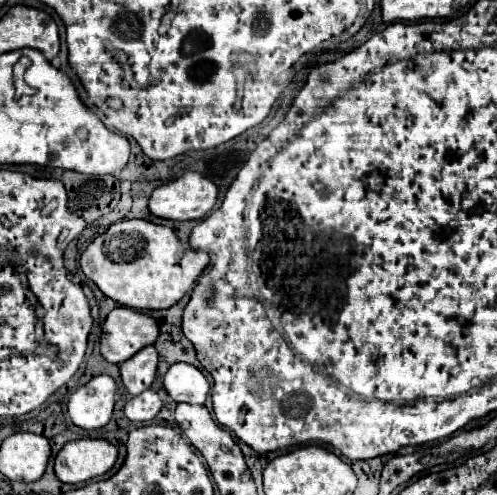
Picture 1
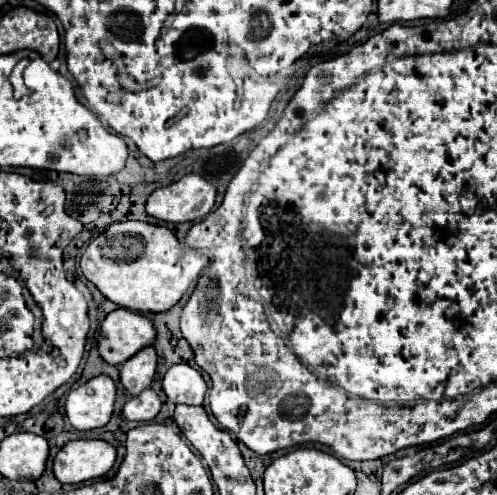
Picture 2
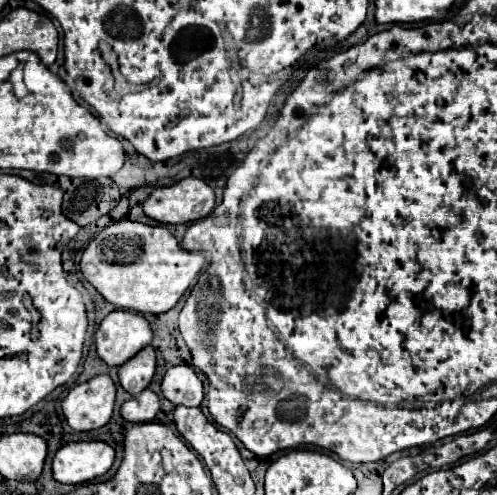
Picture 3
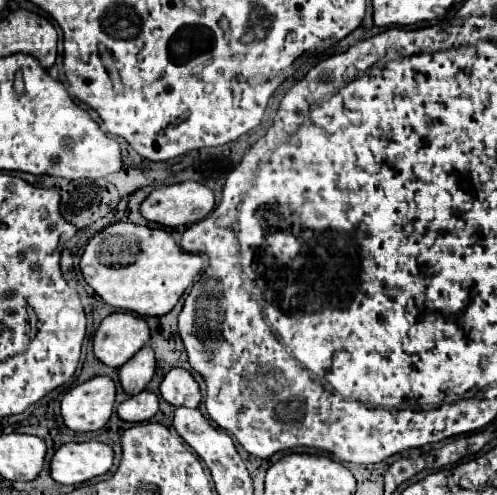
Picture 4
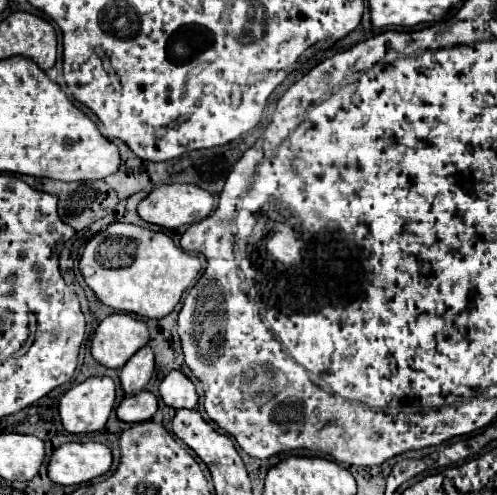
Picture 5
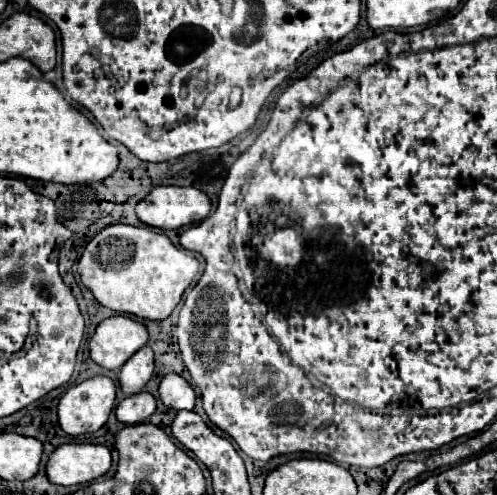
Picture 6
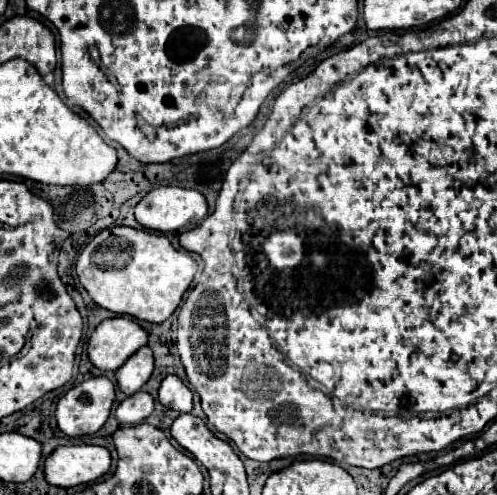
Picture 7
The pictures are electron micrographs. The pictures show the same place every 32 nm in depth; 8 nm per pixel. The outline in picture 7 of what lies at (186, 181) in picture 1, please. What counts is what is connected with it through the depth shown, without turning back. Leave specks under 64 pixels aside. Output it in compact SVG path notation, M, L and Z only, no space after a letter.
M158 186L150 190L134 208L134 216L138 224L144 230L154 230L154 232L176 232L184 226L198 224L204 220L208 214L208 204L206 198L198 190L188 190L188 188L178 188L178 186Z

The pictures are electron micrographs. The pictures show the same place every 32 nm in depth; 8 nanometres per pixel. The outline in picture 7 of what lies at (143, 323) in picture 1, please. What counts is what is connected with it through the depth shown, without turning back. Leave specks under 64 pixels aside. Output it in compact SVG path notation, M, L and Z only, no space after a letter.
M108 318L90 334L88 358L96 368L114 372L146 342L148 334L132 318Z

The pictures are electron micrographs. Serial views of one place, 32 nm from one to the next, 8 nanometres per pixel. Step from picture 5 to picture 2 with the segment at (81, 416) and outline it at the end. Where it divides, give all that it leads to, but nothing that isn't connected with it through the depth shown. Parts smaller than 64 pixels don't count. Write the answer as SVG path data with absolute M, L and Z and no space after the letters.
M96 376L74 388L64 404L70 424L78 430L94 430L108 424L114 410L116 386L110 376Z

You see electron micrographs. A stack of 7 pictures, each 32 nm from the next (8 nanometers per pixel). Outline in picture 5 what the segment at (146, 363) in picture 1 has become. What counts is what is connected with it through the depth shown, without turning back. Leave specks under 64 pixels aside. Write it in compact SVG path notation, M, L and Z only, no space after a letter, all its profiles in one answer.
M150 346L140 348L140 352L136 352L136 356L132 356L132 360L128 360L122 366L122 390L130 396L130 394L138 394L148 380L152 378L154 372L154 354Z

